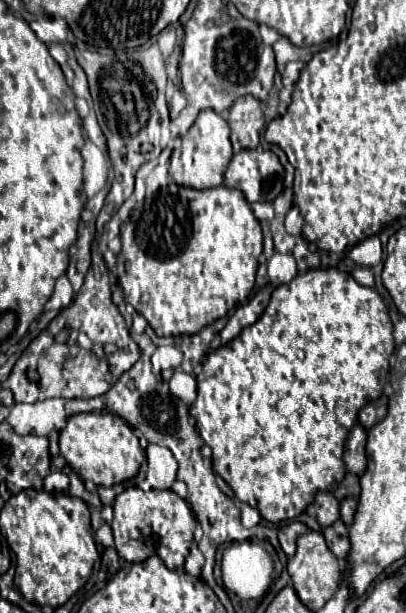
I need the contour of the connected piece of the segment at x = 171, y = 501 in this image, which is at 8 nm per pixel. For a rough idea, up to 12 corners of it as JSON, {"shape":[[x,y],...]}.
{"shape":[[129,487],[113,535],[129,563],[159,555],[179,569],[195,515],[173,491]]}

